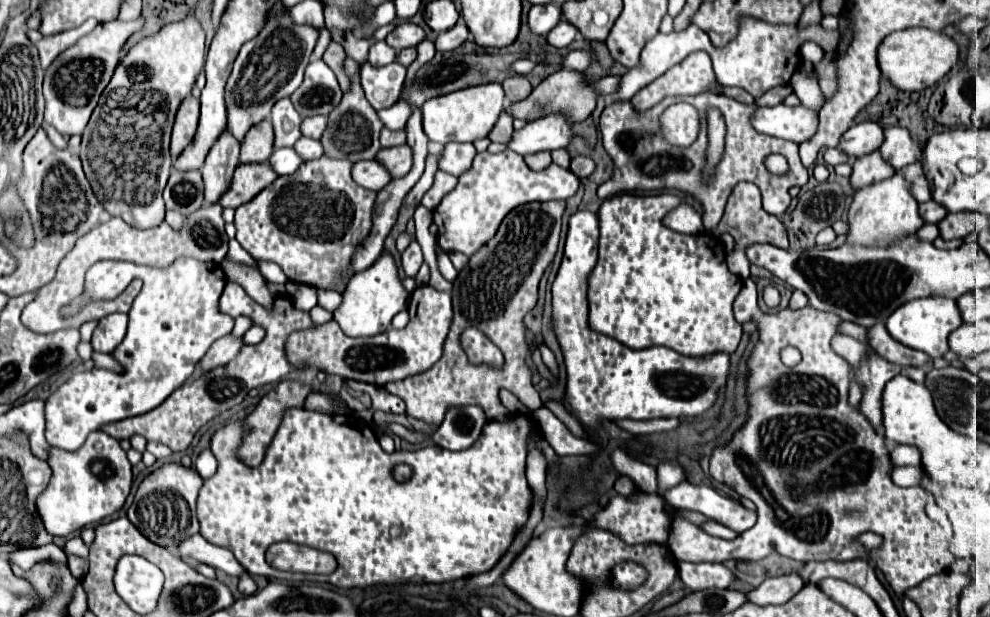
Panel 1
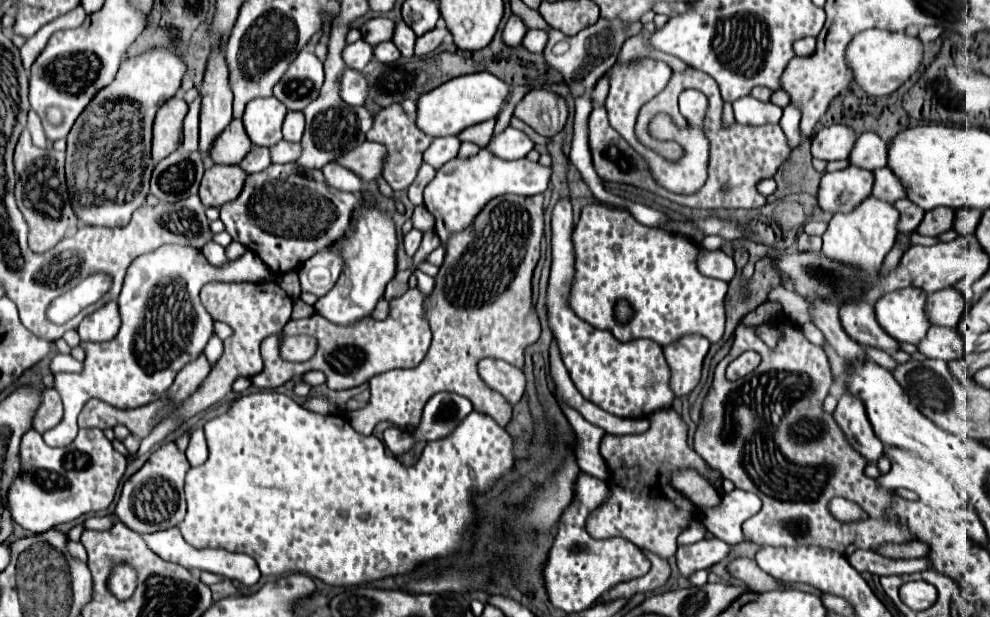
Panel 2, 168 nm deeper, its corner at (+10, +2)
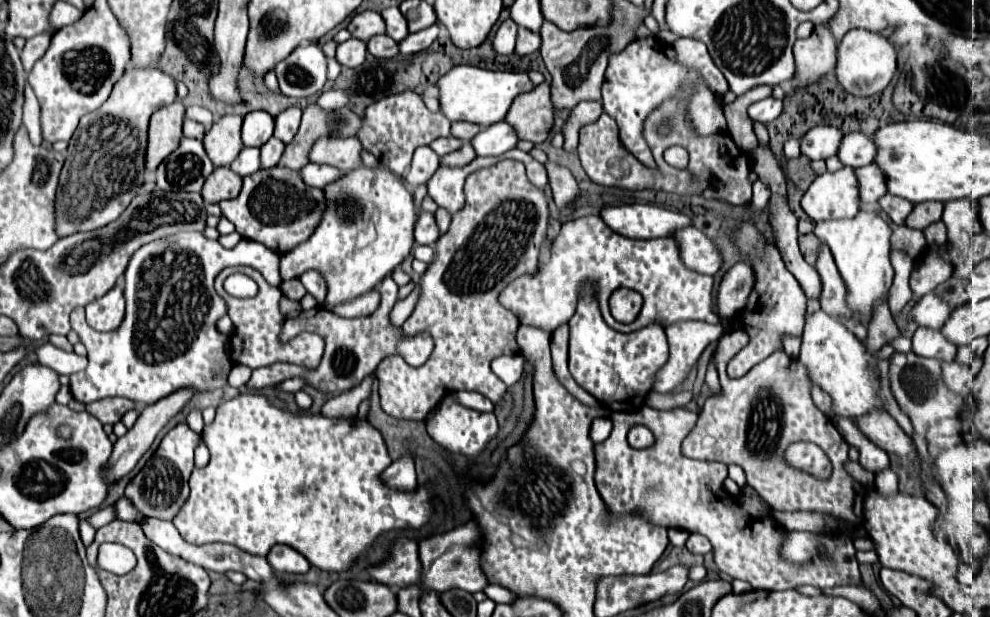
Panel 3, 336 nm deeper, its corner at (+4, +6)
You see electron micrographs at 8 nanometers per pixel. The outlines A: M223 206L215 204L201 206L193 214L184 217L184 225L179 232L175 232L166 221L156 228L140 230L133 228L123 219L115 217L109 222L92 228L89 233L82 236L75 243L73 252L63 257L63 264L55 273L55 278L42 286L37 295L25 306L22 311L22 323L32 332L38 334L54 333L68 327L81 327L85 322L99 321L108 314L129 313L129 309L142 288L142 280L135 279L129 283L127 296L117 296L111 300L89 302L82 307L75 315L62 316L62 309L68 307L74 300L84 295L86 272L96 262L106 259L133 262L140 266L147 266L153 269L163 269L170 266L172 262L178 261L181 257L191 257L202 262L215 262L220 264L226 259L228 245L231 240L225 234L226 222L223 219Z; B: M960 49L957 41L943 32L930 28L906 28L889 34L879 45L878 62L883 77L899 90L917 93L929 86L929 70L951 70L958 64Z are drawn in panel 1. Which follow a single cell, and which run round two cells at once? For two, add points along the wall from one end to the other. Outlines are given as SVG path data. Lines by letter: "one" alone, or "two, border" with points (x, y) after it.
A: one
B: one

